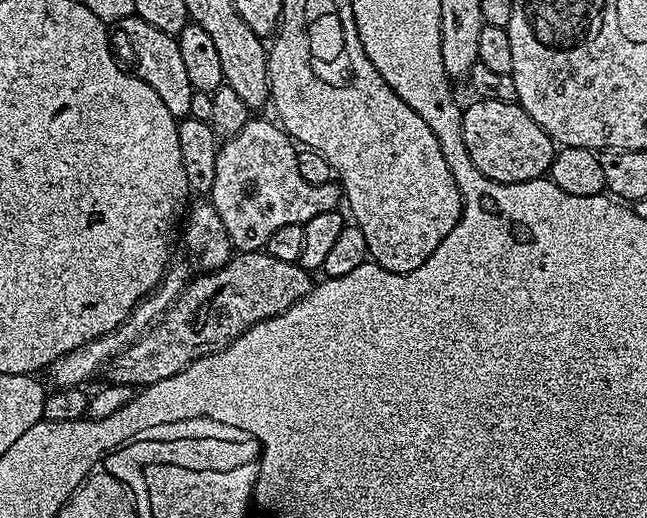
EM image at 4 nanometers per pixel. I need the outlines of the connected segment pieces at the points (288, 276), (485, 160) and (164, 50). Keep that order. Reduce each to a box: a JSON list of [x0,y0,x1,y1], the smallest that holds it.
[[106,250,314,390],[462,98,554,184],[110,14,193,118]]

